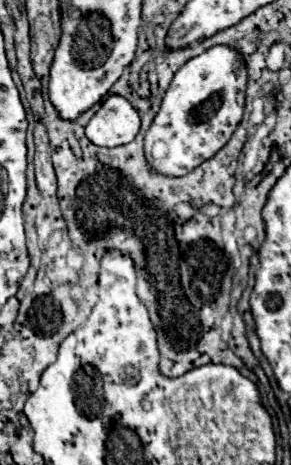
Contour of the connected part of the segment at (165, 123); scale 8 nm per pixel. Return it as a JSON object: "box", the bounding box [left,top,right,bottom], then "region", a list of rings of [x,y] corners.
{"box":[144,45,246,177],"region":[[[214,45],[186,61],[176,71],[160,111],[144,137],[144,151],[152,169],[170,177],[180,177],[216,155],[242,121],[246,81],[246,61],[242,53],[230,45]]]}

